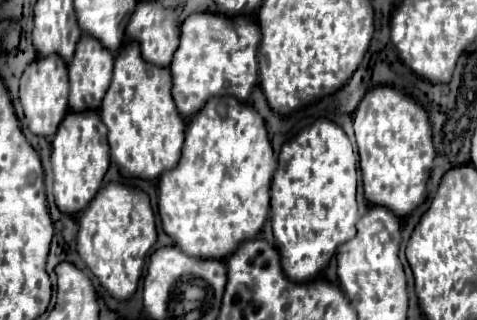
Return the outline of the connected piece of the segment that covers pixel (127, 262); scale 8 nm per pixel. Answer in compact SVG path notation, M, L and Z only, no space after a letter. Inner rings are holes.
M109 183L95 195L91 205L83 213L79 213L77 223L77 253L85 261L87 269L99 279L101 287L113 299L129 299L137 289L145 257L157 241L155 217L147 193L117 183Z

